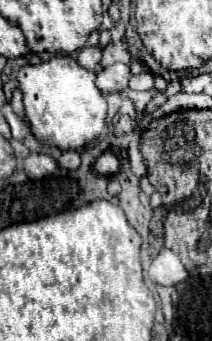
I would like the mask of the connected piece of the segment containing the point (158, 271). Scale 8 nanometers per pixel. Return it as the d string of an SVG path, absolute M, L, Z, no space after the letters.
M161 249L161 253L151 261L149 279L155 285L177 285L187 279L187 271L177 253L171 249Z

